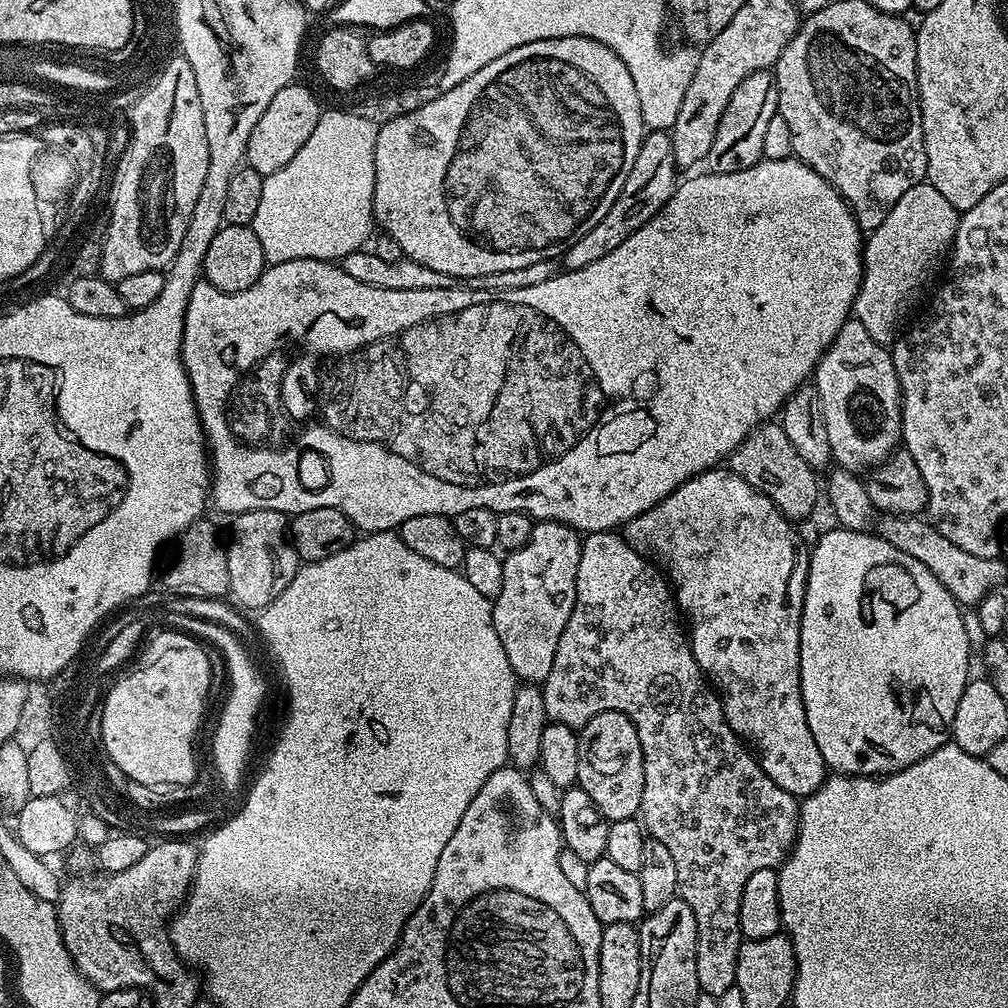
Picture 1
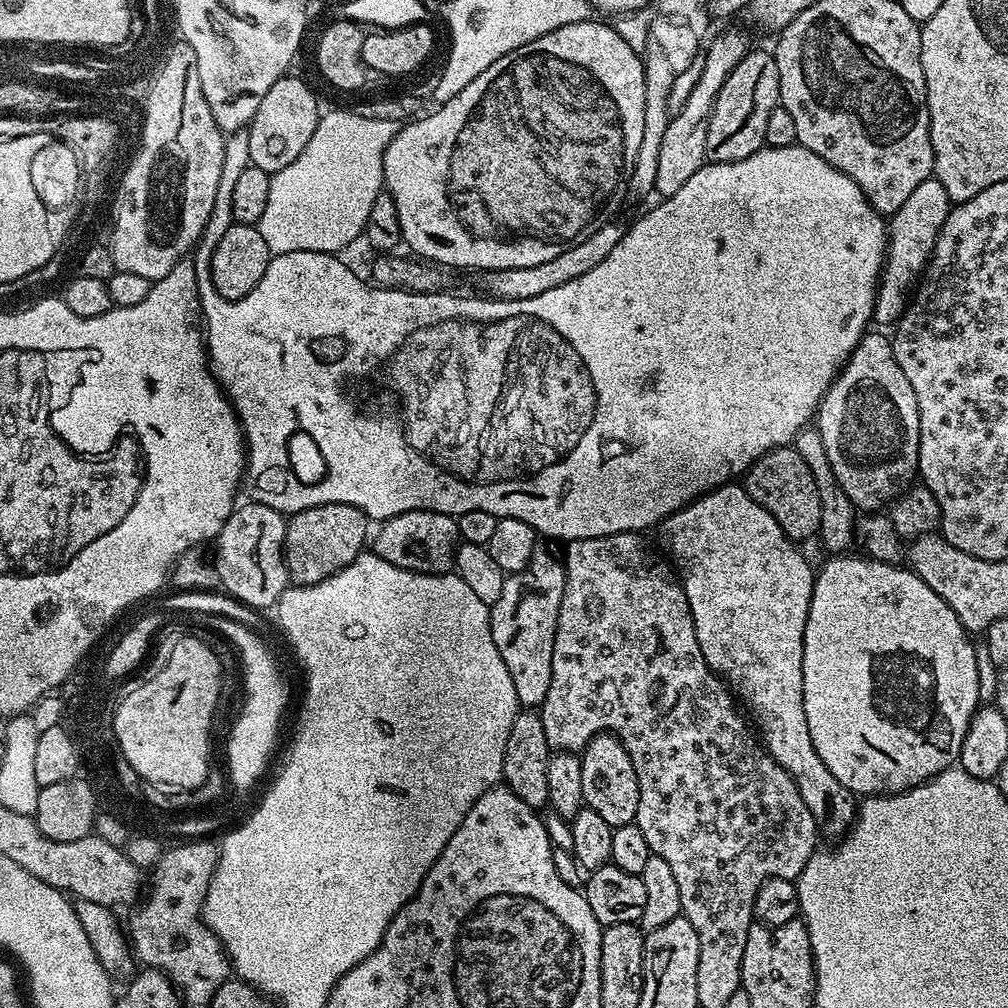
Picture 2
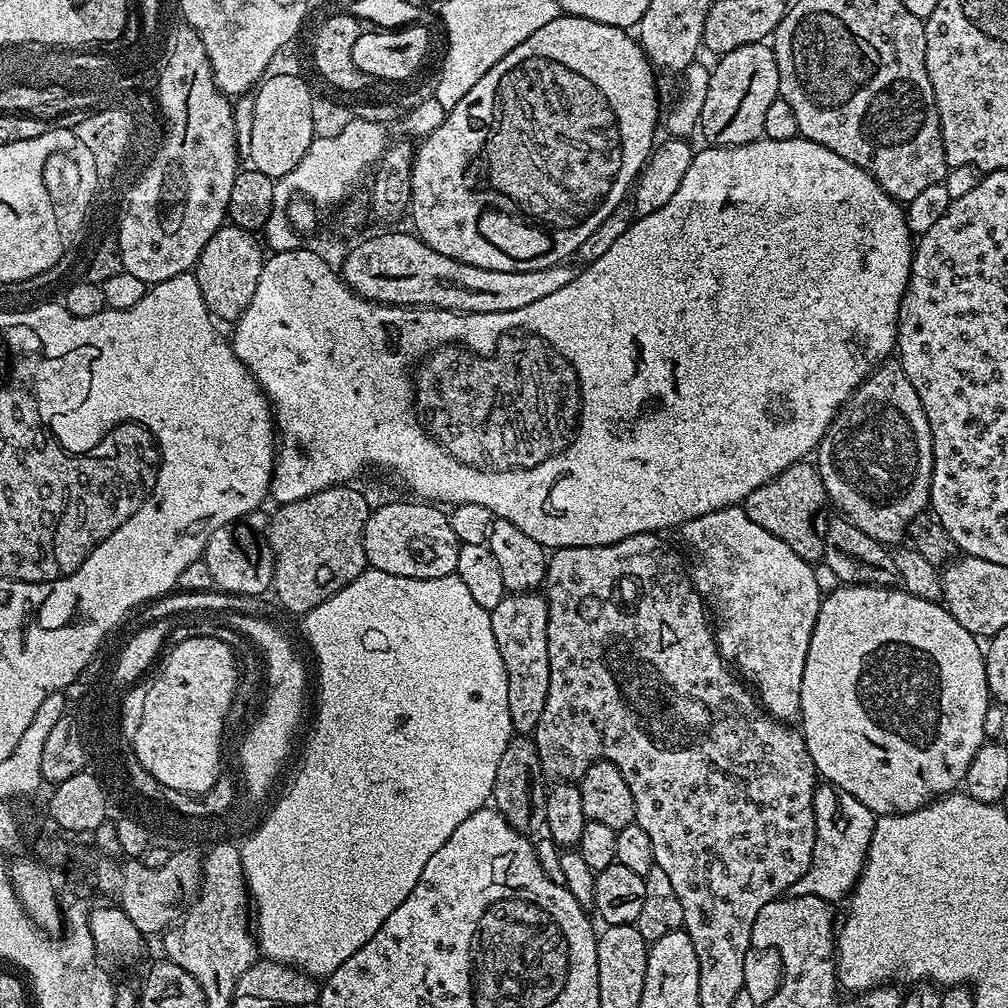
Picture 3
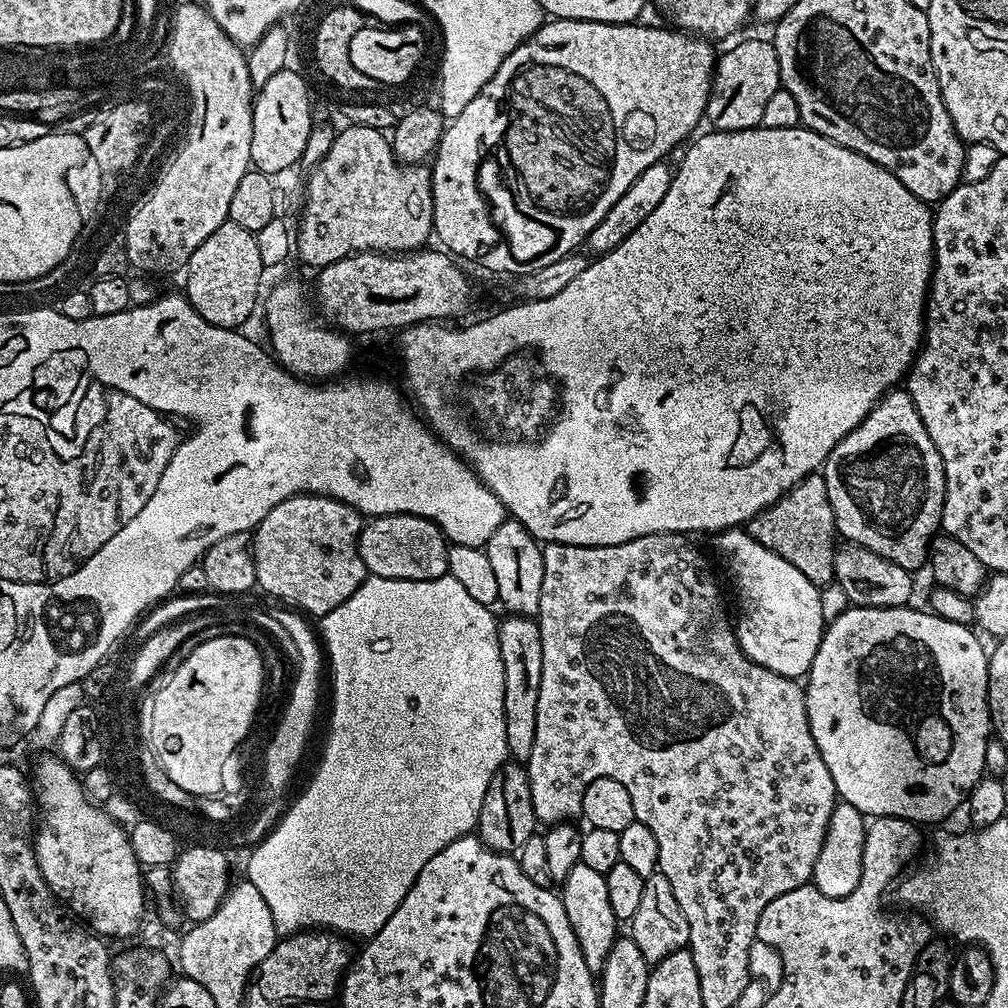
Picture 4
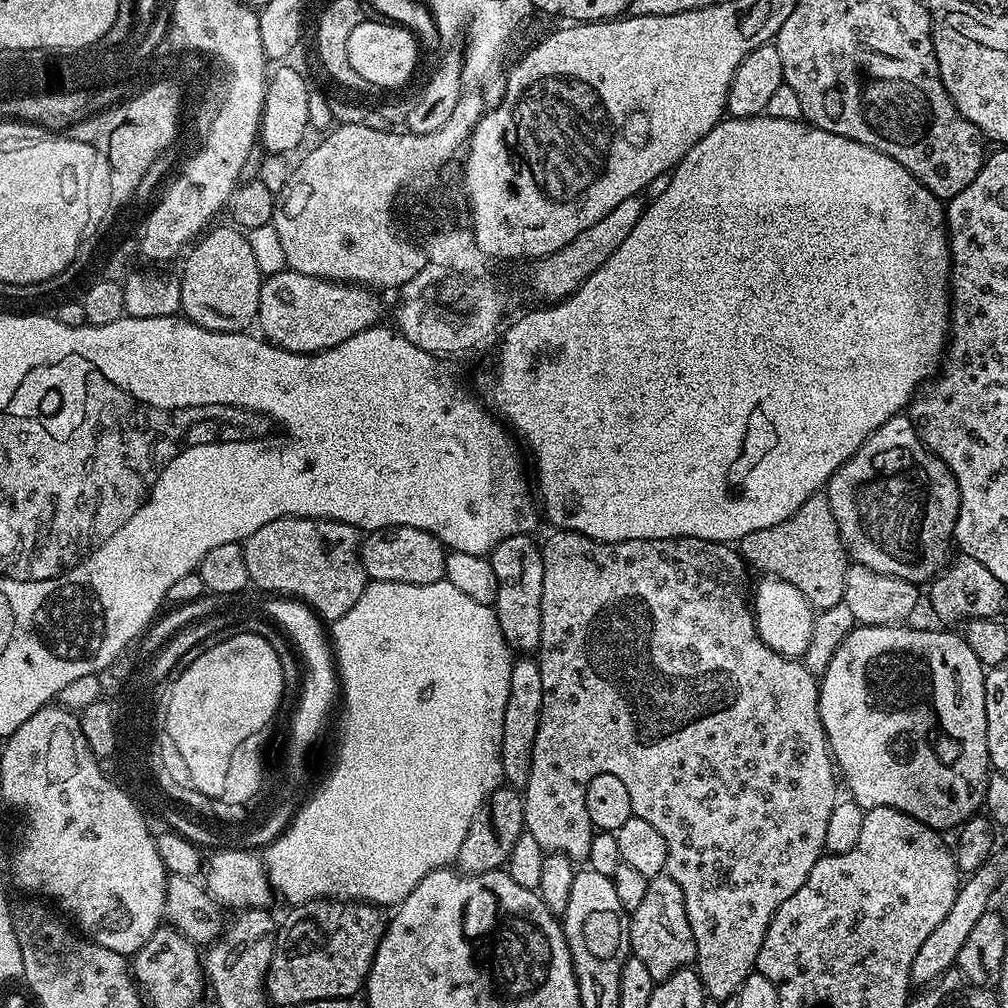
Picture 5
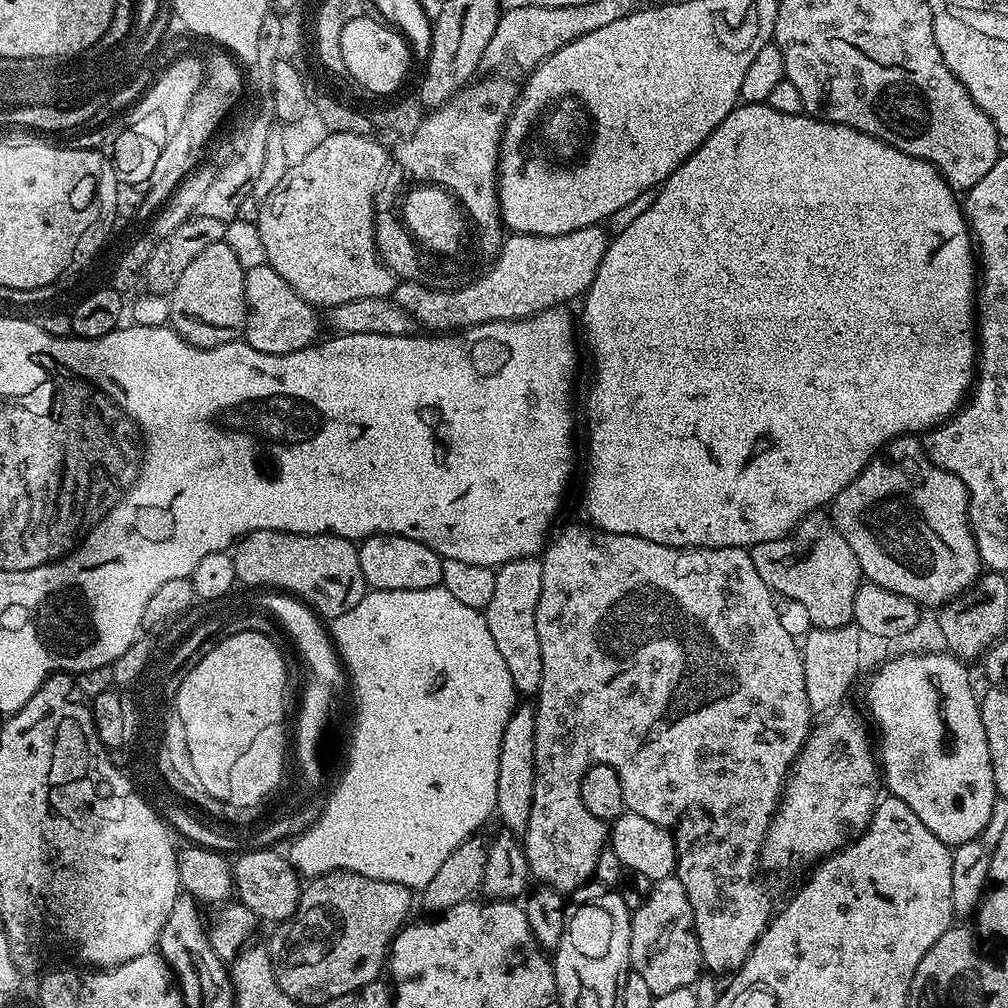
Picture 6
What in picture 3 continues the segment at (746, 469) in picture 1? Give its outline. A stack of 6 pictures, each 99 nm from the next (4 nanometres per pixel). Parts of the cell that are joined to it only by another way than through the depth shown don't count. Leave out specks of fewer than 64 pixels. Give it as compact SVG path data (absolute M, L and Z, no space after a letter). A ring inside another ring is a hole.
M801 462L792 464L782 470L782 474L754 490L754 494L743 500L742 507L748 518L758 522L762 530L770 530L774 538L786 542L786 546L790 546L790 550L794 550L798 558L817 562L823 561L826 556L823 535L818 534L818 528L816 532L816 519L827 500L828 495L815 463Z

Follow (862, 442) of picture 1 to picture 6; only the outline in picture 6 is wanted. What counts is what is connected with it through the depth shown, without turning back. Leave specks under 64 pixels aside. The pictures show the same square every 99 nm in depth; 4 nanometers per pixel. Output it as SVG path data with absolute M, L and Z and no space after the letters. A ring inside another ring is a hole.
M915 435L899 436L896 440L884 445L882 451L873 456L871 462L858 474L858 478L854 478L854 482L850 482L850 486L846 486L846 490L842 490L836 495L836 499L830 505L830 515L836 523L836 529L842 534L842 538L846 538L846 546L850 546L850 550L854 550L854 558L858 558L858 566L865 581L878 586L886 586L886 590L894 590L894 594L902 594L925 609L939 609L949 600L963 594L976 581L976 577L981 575L982 565L978 546L972 537L972 528L968 525L968 491L966 486L954 474L942 470L932 461L924 453L924 445Z

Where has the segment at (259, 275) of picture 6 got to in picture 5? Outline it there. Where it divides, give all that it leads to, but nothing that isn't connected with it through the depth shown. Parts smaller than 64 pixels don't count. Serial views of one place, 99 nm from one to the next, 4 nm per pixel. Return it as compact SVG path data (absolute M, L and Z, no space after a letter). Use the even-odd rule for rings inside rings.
M291 270L265 275L256 315L258 332L269 344L287 352L324 352L381 323L380 300L376 296L373 289L358 284L337 284Z

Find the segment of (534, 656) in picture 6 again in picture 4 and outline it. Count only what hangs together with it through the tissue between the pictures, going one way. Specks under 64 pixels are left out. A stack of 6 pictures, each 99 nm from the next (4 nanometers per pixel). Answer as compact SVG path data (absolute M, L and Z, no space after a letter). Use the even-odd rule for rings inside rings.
M505 518L490 534L488 543L483 547L490 558L490 566L498 578L499 603L504 604L504 612L514 616L535 617L538 613L538 602L542 598L542 574L544 573L544 549L541 541L535 540L517 520Z

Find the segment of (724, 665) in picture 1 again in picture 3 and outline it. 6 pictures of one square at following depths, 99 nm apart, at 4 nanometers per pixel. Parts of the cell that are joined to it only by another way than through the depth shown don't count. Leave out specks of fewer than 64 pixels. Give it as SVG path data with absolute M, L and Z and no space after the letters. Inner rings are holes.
M740 506L702 514L680 525L678 535L684 539L685 546L696 559L696 569L693 567L690 572L692 584L703 598L714 621L716 645L721 656L745 681L749 680L747 683L773 720L795 721L800 715L806 654L810 650L810 638L814 634L822 599L822 593L814 580L813 565L798 558L798 554L794 554L786 542L774 538L770 530L762 530L762 526L748 518ZM827 782L817 783L814 790L814 826L816 827L816 837L814 838L814 854L812 855L812 867L808 869L802 881L802 888L809 896L817 896L829 902L843 901L845 897L855 888L858 878L864 869L864 863L868 861L868 851L872 835L876 829L878 819L877 813L871 812L854 794L846 794L836 784Z

